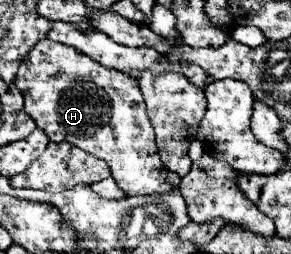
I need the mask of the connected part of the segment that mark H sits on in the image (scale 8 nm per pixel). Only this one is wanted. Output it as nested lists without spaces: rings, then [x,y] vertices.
[[[42,40],[20,64],[20,70],[16,74],[16,86],[24,94],[24,110],[36,122],[36,126],[44,130],[52,142],[70,142],[72,146],[78,146],[88,154],[106,160],[112,178],[126,192],[126,196],[158,194],[178,188],[180,176],[176,176],[176,172],[166,170],[164,164],[160,162],[152,124],[146,114],[138,80],[132,78],[130,74],[104,68],[102,64],[96,64],[92,58],[80,54],[72,46]]]

